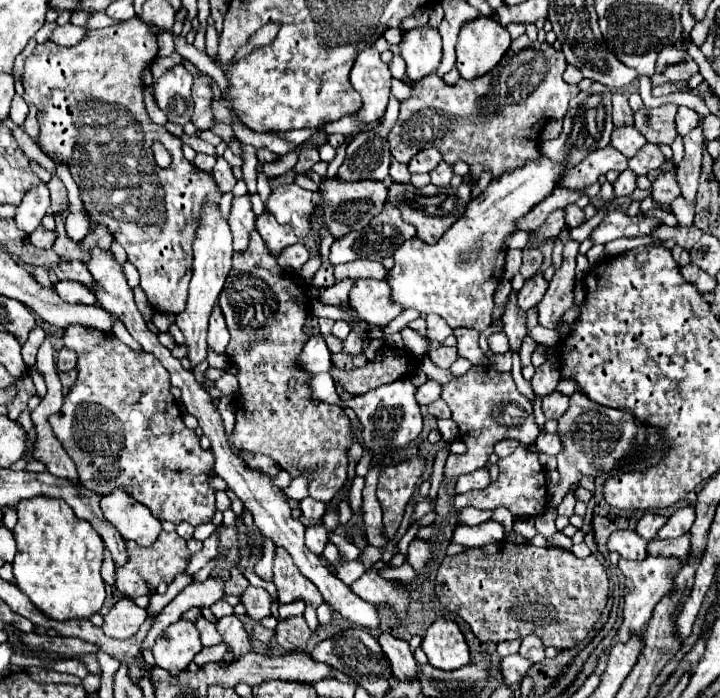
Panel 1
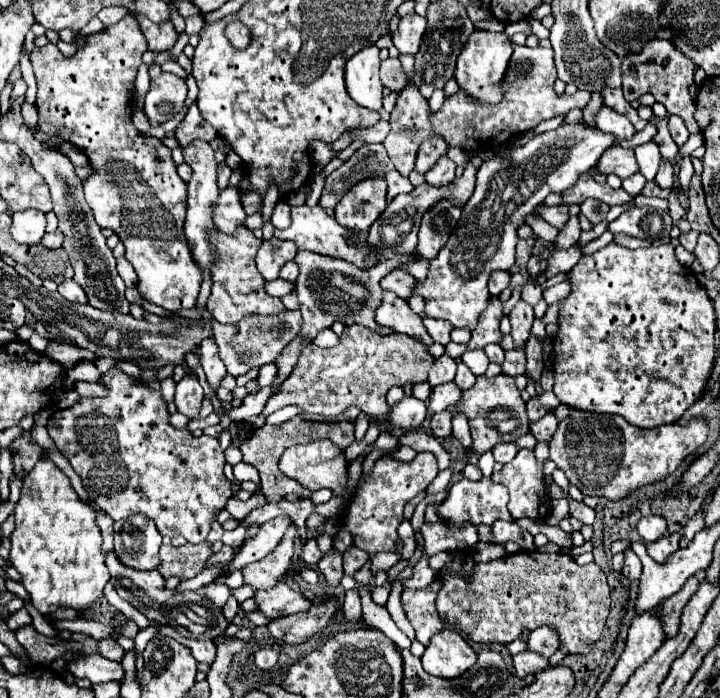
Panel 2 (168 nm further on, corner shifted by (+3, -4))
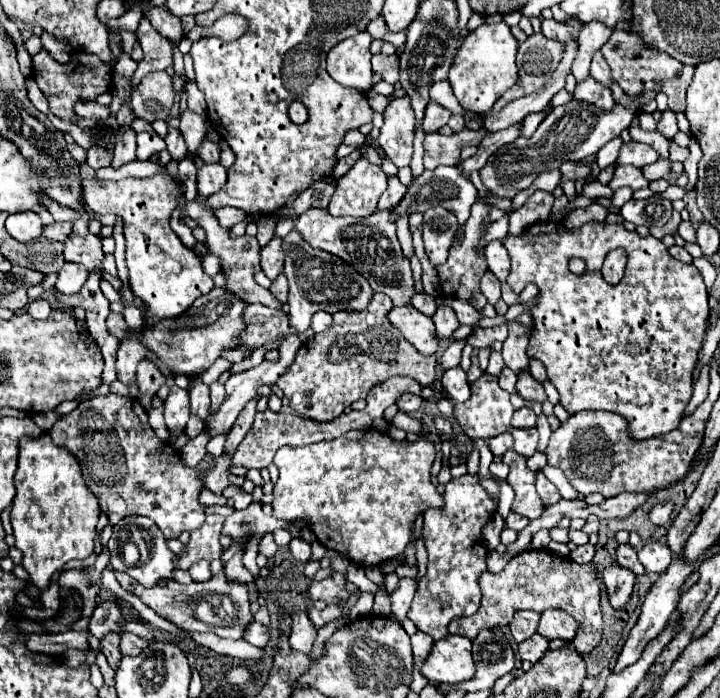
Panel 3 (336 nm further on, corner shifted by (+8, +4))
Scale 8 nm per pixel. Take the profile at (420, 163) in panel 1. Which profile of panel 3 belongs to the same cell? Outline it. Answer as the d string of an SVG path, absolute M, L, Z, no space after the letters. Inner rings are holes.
M430 102L426 106L426 114L424 114L424 120L422 120L422 128L426 134L436 134L440 132L442 126L446 126L450 120L450 112L444 110L442 106Z

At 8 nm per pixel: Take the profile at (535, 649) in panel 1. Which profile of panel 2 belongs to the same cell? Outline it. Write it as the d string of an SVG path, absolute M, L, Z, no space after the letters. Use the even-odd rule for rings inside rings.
M541 626L529 636L529 650L537 650L545 658L551 658L559 650L559 644L559 634L553 626Z

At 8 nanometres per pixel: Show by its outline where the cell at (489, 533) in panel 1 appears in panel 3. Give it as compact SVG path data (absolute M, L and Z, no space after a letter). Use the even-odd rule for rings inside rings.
M508 514L508 518L504 520L504 524L506 524L506 528L512 528L512 530L522 530L524 526L528 526L528 518L524 518L524 516L520 516L520 514Z

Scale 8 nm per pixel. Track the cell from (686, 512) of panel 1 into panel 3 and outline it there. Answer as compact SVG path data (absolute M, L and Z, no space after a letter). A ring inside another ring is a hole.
M648 542L638 550L638 558L646 572L662 574L672 562L672 550L664 542Z

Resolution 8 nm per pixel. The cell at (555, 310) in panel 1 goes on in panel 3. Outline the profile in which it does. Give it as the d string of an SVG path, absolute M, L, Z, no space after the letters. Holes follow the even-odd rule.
M520 370L518 372L516 390L520 392L520 396L524 400L538 400L538 402L544 402L546 400L546 394L544 394L542 384L528 370Z

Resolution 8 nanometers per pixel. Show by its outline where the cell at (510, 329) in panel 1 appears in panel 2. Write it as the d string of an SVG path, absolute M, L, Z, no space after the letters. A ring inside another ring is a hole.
M523 350L505 352L505 362L501 368L503 368L503 374L507 374L511 378L525 374L525 352Z

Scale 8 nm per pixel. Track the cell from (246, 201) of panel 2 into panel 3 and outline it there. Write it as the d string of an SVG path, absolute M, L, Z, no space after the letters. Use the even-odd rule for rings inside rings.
M222 206L222 208L214 208L214 214L220 222L224 222L224 226L234 226L236 222L246 220L246 212L234 206Z

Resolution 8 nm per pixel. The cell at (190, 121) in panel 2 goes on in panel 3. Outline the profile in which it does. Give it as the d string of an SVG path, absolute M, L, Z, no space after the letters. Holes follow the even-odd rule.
M168 128L168 134L166 134L164 140L166 140L166 148L168 148L168 152L172 154L174 160L182 160L186 156L184 138L182 138L178 128Z

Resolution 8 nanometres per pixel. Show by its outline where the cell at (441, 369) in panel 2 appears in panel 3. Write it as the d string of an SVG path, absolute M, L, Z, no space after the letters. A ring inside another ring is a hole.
M452 342L452 344L444 350L442 360L440 360L440 366L442 366L444 370L458 366L458 364L460 364L460 354L462 354L462 348L464 348L464 342Z

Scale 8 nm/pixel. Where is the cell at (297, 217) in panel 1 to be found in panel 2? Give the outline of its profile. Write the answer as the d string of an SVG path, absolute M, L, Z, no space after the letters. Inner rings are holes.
M307 204L293 206L291 208L291 220L293 220L291 226L287 230L275 230L275 236L279 240L295 242L299 250L309 250L309 252L317 252L317 254L323 254L323 256L331 256L331 258L341 258L341 260L353 262L361 270L365 270L365 268L369 270L369 268L373 268L381 260L377 250L371 250L371 246L367 242L369 232L365 232L365 230L357 232L357 230L343 228L321 206L313 206L313 208L309 208Z

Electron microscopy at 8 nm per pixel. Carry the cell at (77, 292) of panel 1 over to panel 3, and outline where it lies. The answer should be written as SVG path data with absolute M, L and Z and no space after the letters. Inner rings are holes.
M64 264L64 268L58 272L58 280L56 280L56 288L62 294L76 294L80 292L80 288L84 286L88 278L88 272L84 270L84 266L76 266L76 264Z

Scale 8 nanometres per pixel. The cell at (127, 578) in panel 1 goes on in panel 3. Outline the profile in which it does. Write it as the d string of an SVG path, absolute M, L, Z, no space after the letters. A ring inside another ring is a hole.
M216 514L208 516L206 522L190 534L190 540L184 546L184 552L174 556L174 566L180 570L190 570L190 566L200 560L206 560L206 562L218 560L222 554L222 546L220 546L222 524L224 524L222 516L216 516Z

